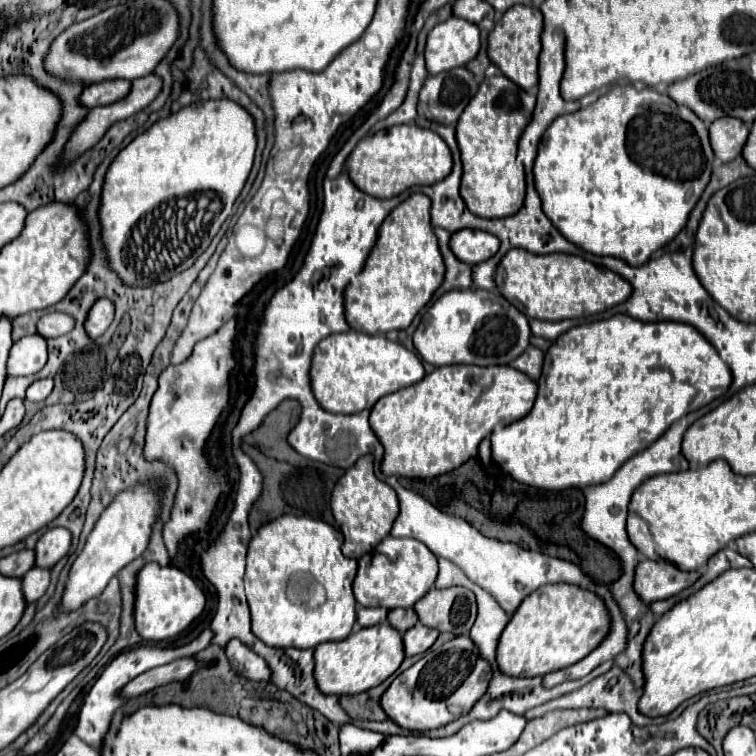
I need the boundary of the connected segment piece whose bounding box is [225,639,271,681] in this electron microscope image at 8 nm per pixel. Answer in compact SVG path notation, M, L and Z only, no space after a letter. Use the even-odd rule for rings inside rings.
M231 639L231 643L227 643L225 649L231 667L245 675L247 679L255 679L255 681L269 681L271 671L265 663L265 659L261 659L259 655L251 653L251 649L243 643L239 643L239 639Z

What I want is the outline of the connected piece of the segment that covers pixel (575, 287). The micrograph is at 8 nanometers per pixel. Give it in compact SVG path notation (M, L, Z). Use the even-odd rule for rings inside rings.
M511 249L495 269L497 291L529 319L561 321L601 313L631 295L631 285L611 269L597 267L567 253L535 255L525 249Z

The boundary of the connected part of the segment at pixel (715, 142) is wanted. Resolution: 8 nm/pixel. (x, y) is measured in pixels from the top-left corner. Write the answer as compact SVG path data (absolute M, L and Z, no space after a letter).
M721 117L711 123L711 147L715 151L715 157L719 157L723 163L733 161L741 155L741 149L747 141L749 129L745 123L741 123L735 117Z

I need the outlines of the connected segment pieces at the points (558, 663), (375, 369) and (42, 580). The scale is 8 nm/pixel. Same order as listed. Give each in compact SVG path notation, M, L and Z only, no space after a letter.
M567 583L539 587L539 591L523 599L499 637L497 663L511 677L543 677L583 659L603 641L607 631L609 613L595 593Z
M359 331L333 333L317 343L309 369L315 399L329 413L359 413L371 409L383 395L409 387L423 377L423 363L413 351L383 335Z
M33 567L31 571L27 571L27 575L21 577L21 581L23 581L23 595L25 595L27 603L33 603L49 587L49 569Z

